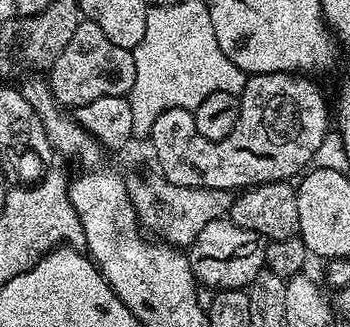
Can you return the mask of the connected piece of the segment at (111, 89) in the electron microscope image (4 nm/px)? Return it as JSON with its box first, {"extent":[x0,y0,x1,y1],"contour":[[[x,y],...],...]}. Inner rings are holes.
{"extent":[48,19,136,107],"contour":[[[82,19],[76,31],[72,31],[72,40],[50,66],[48,80],[55,102],[62,107],[77,107],[92,103],[92,99],[126,97],[132,91],[132,83],[136,83],[134,54],[112,43],[112,39],[108,39],[108,35],[104,35],[96,23]]]}

